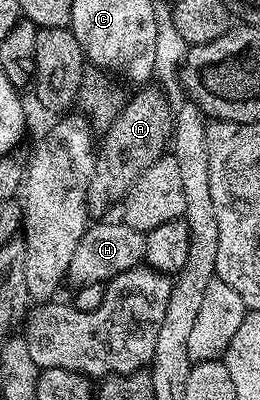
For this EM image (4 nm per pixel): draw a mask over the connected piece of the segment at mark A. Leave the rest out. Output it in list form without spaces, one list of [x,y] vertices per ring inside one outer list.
[[[145,85],[133,96],[124,100],[124,107],[108,124],[105,140],[96,148],[97,164],[89,186],[89,213],[101,217],[112,203],[120,204],[125,194],[137,184],[137,178],[155,161],[166,154],[173,133],[174,108],[169,108],[169,99],[154,85]]]

